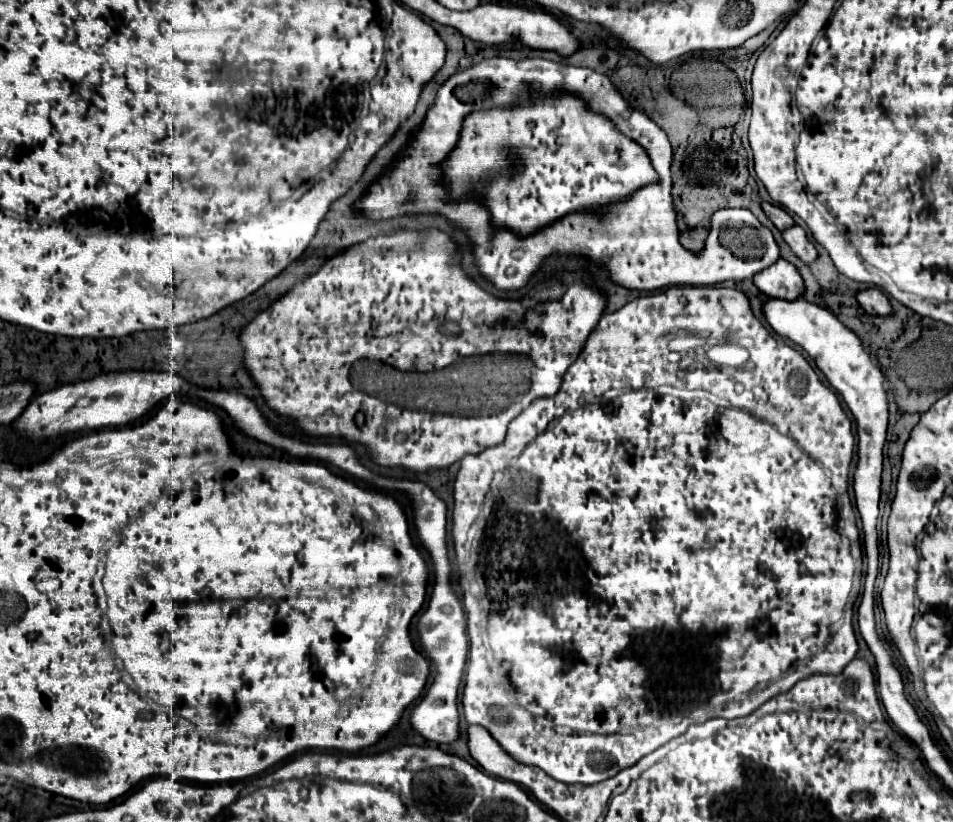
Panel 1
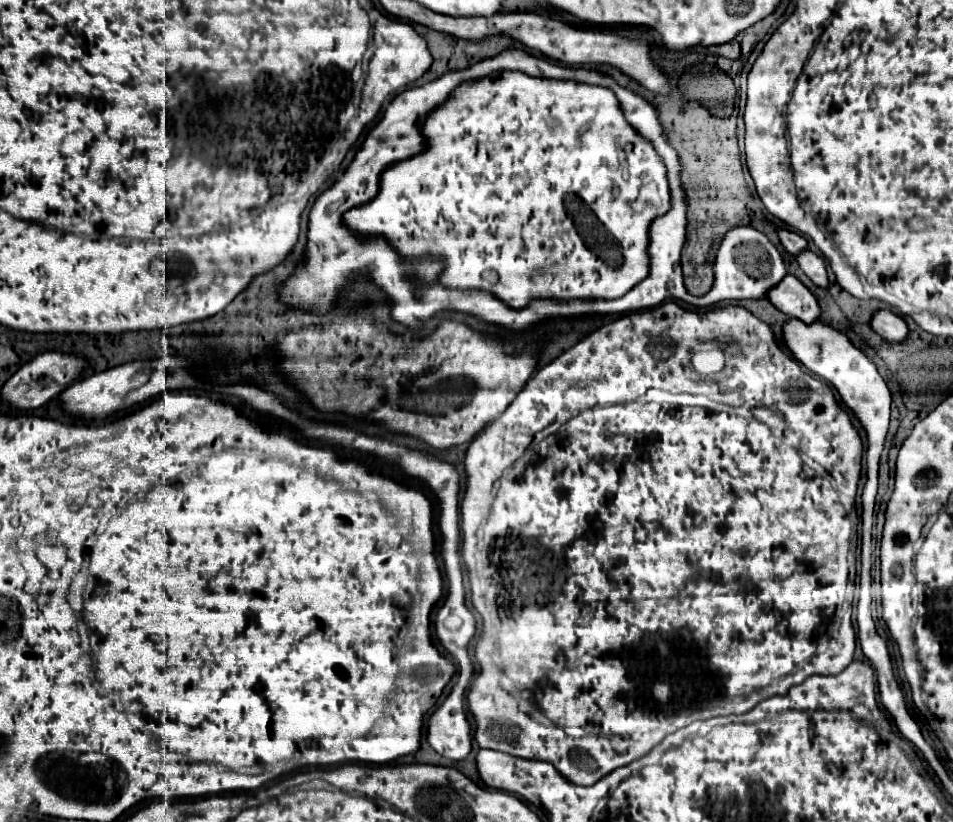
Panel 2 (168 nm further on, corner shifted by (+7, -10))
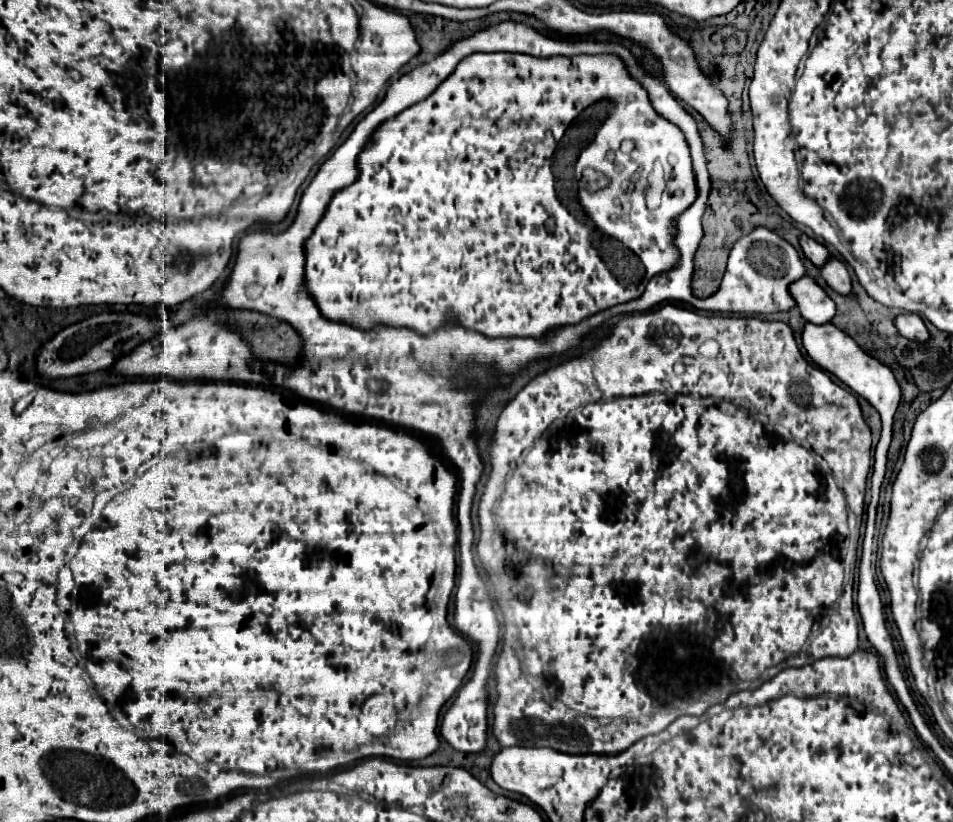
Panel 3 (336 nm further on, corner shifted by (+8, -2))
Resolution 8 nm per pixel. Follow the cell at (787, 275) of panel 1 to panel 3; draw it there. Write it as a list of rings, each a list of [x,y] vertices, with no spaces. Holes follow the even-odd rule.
[[[804,277],[790,285],[790,295],[798,303],[798,311],[810,323],[828,323],[836,315],[834,301],[826,295],[826,291],[812,279]]]

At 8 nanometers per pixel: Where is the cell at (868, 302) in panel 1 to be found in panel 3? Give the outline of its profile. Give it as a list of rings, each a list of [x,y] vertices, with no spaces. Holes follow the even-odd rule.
[[[898,315],[896,321],[894,321],[898,333],[910,341],[916,341],[916,343],[926,343],[930,339],[930,333],[924,325],[924,321],[920,319],[920,315]]]

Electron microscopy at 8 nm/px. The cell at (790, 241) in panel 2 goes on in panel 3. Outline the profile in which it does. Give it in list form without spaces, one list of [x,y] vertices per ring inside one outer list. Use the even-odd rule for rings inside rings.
[[[802,235],[802,237],[800,237],[800,245],[802,245],[802,251],[806,253],[806,257],[808,257],[816,267],[822,267],[822,263],[832,257],[830,251],[826,249],[826,245],[810,239],[808,235]]]

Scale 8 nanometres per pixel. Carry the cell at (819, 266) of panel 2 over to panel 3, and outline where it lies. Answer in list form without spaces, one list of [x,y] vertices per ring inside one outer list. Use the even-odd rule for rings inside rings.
[[[830,259],[822,269],[822,277],[826,279],[826,283],[838,291],[840,295],[850,295],[852,293],[852,279],[848,275],[848,269],[842,261],[838,259]]]

